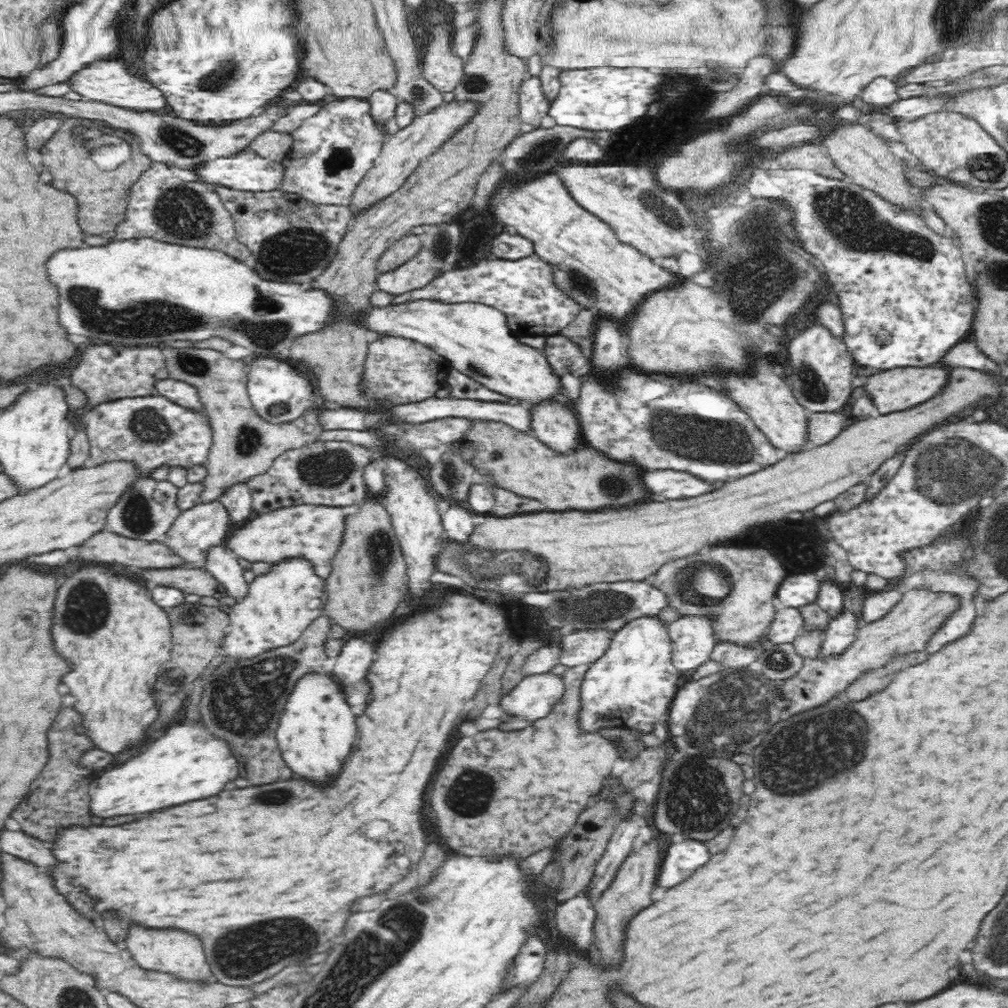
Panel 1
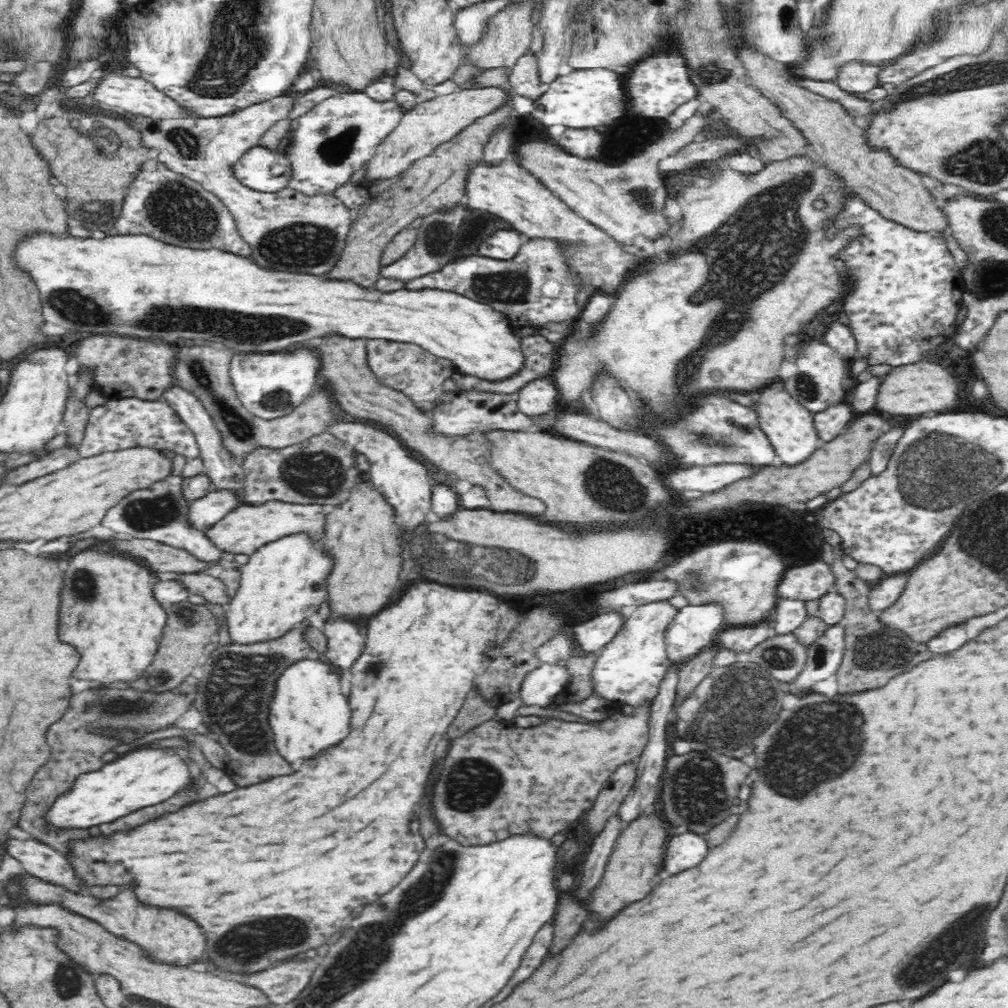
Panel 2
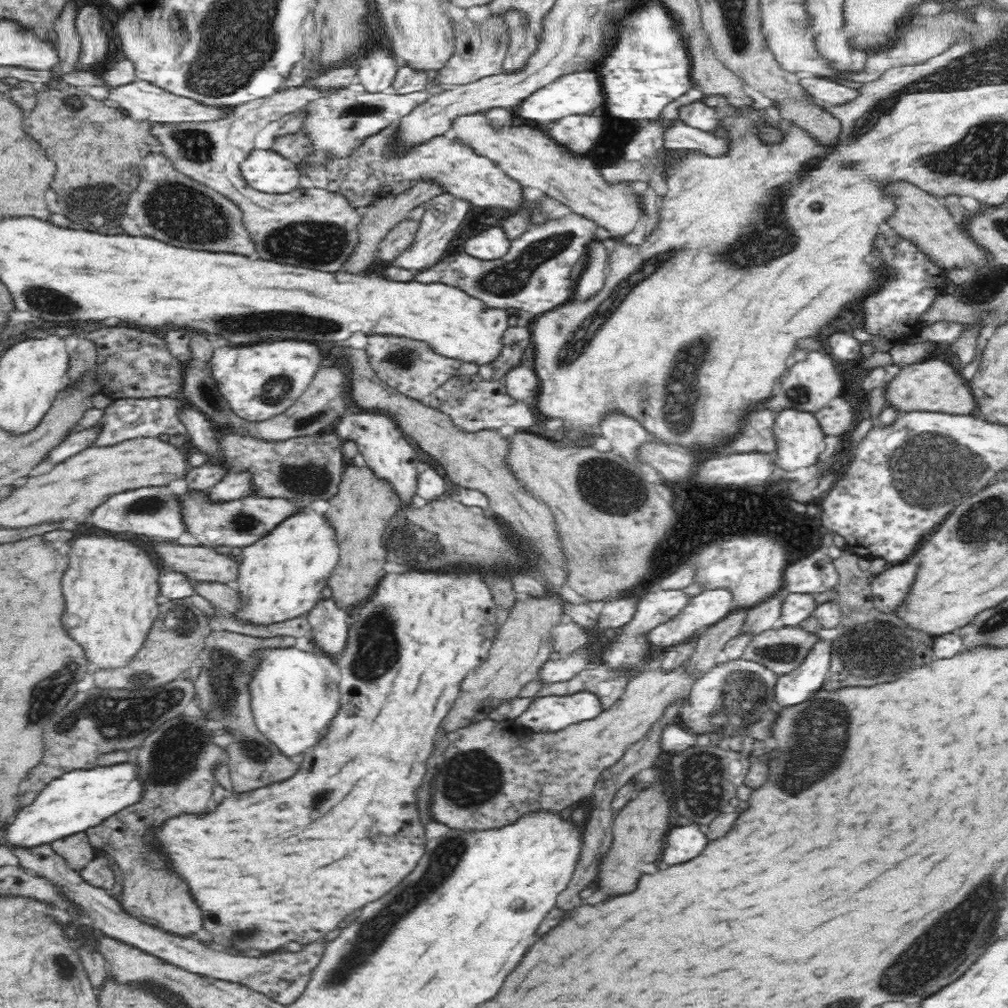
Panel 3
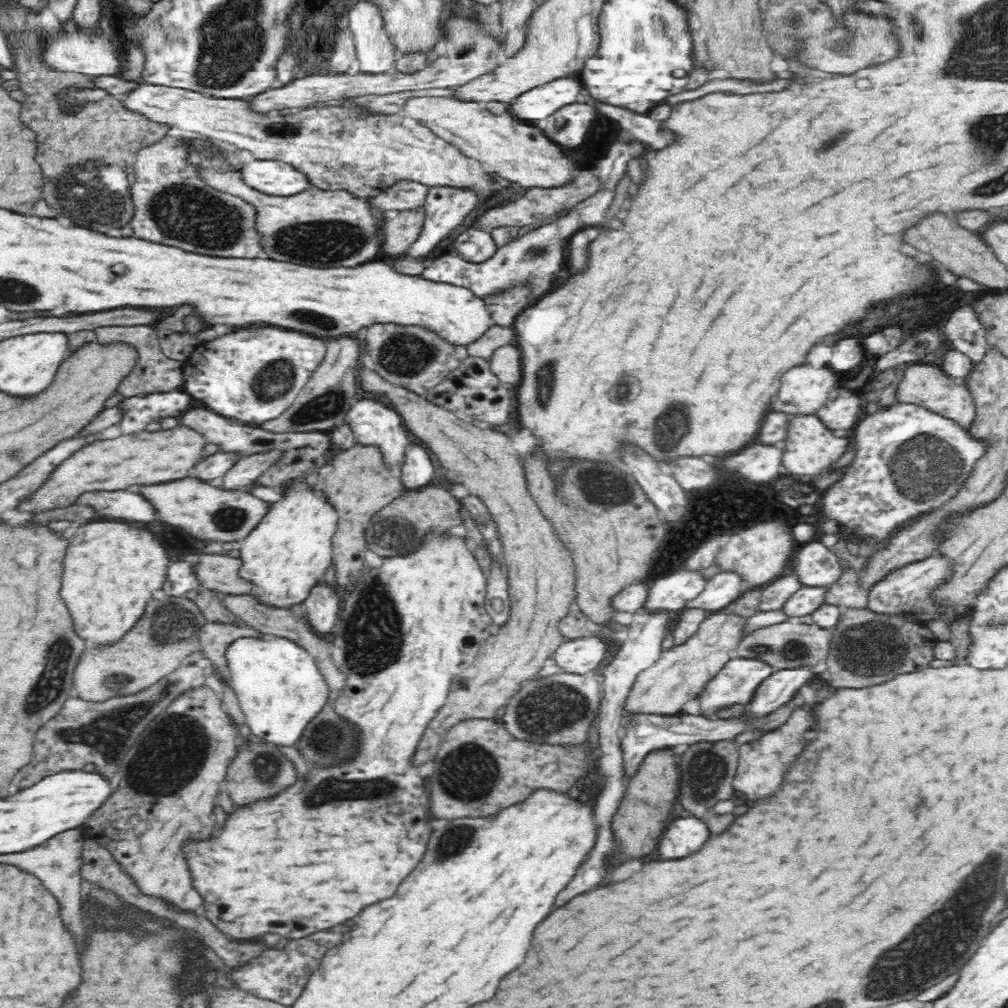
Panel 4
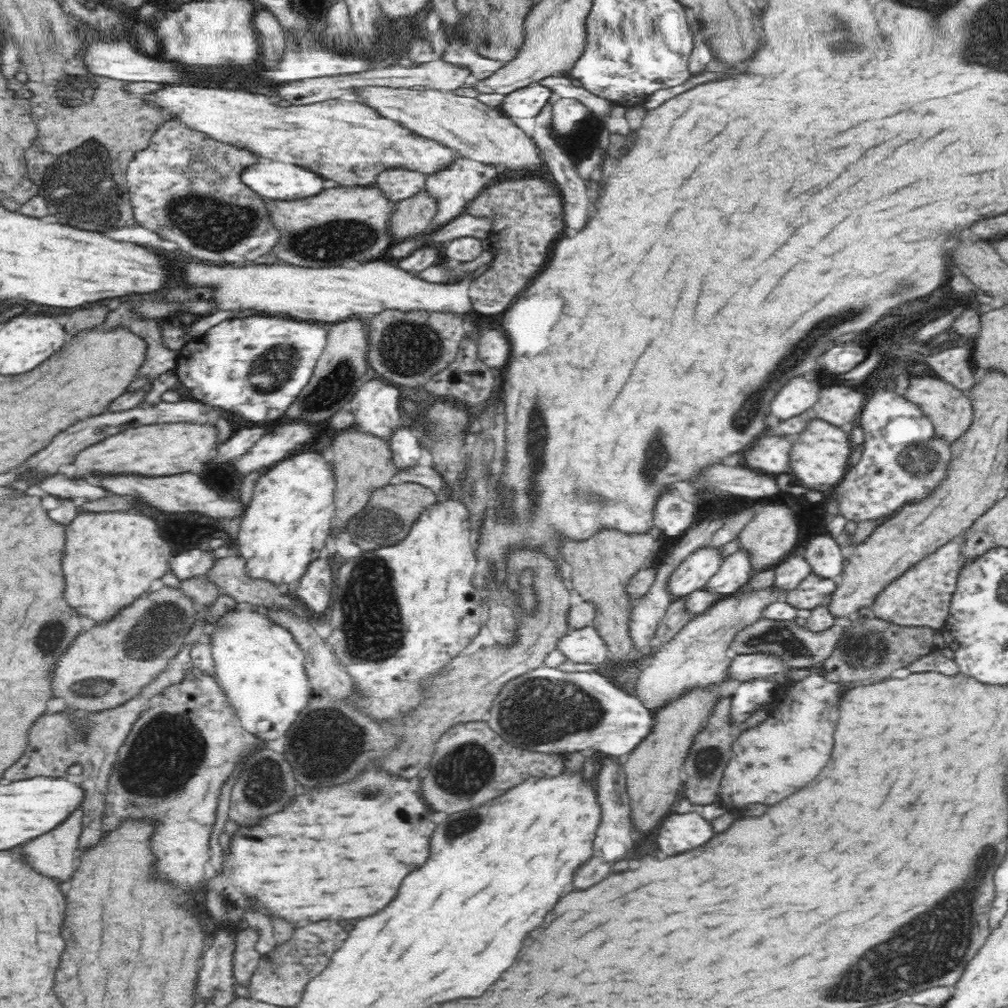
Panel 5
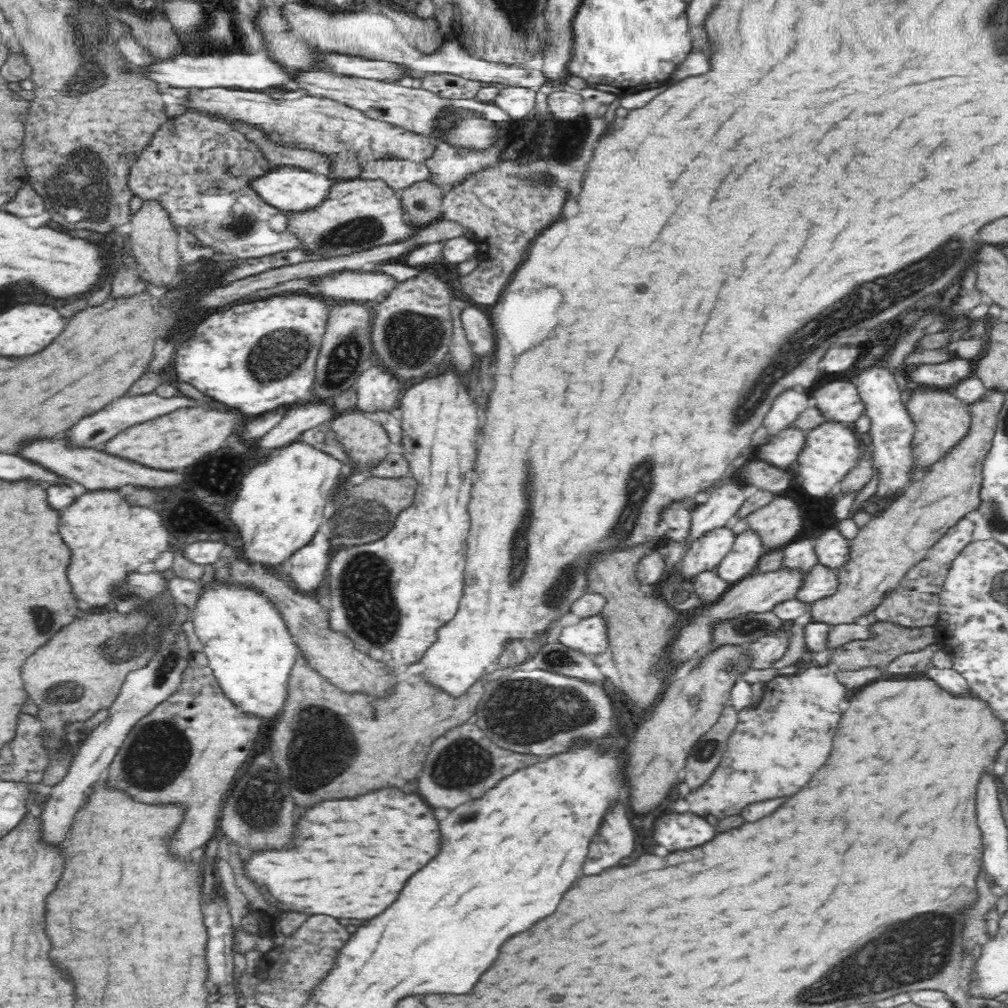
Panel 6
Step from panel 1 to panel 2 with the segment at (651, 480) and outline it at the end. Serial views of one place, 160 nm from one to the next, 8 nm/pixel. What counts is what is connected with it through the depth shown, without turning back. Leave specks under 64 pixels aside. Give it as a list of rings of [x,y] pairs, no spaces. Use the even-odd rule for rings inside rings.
[[[716,464],[688,468],[688,470],[676,470],[668,476],[664,476],[664,482],[668,488],[676,492],[688,492],[688,494],[712,493],[740,480],[748,478],[750,474],[758,471],[760,467],[744,464]]]

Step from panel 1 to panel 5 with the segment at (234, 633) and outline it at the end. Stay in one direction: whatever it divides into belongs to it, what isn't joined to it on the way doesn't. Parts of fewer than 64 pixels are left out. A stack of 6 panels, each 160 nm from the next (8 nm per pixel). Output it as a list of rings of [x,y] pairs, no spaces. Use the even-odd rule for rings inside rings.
[[[300,452],[280,460],[280,462],[273,464],[271,467],[262,471],[256,486],[250,495],[250,502],[244,506],[244,512],[240,518],[240,530],[238,530],[237,553],[246,559],[246,573],[252,578],[265,578],[266,580],[275,582],[276,584],[289,584],[290,581],[296,581],[302,576],[306,570],[307,564],[313,561],[320,552],[324,549],[326,538],[330,534],[331,518],[334,512],[334,491],[336,490],[336,475],[334,475],[334,465],[330,462],[327,454],[320,452]]]

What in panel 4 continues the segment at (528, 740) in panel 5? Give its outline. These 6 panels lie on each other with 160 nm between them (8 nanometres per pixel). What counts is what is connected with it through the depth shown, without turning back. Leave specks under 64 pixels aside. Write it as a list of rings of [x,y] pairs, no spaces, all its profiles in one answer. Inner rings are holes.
[[[812,665],[776,671],[775,674],[766,678],[758,686],[758,692],[754,693],[751,703],[744,708],[744,713],[749,712],[752,717],[762,717],[778,710],[783,704],[788,704],[796,696],[796,693],[813,678],[819,677],[814,674]],[[556,672],[542,680],[531,679],[507,700],[506,714],[499,720],[520,740],[538,744],[580,745],[588,738],[588,728],[601,706],[598,682],[579,674]],[[646,714],[646,716],[636,716],[630,724],[624,724],[625,734],[622,737],[622,746],[624,753],[624,777],[630,780],[631,776],[639,769],[643,763],[643,758],[650,754],[650,751],[662,750],[662,747],[675,747],[680,744],[693,745],[694,743],[715,743],[733,740],[737,734],[742,733],[747,726],[745,720],[738,720],[737,717],[720,718],[709,721],[699,714],[696,716],[676,715],[656,716]]]

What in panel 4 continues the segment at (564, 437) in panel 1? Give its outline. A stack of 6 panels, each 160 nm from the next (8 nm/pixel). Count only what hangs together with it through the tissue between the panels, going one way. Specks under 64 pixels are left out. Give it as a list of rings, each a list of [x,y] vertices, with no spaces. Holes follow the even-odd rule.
[[[514,344],[498,348],[488,360],[491,371],[500,379],[503,385],[518,386],[523,377],[521,353]]]

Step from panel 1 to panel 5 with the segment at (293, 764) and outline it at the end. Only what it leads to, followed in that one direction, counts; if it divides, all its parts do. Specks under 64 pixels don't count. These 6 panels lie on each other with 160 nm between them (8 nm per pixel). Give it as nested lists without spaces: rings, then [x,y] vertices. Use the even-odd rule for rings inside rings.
[[[239,604],[236,608],[224,612],[214,624],[209,626],[205,641],[211,648],[217,684],[228,697],[243,729],[248,733],[258,734],[260,738],[266,740],[283,738],[282,734],[294,722],[296,714],[304,708],[308,700],[313,698],[303,666],[306,658],[292,633],[282,626],[282,623],[271,619],[262,608]]]

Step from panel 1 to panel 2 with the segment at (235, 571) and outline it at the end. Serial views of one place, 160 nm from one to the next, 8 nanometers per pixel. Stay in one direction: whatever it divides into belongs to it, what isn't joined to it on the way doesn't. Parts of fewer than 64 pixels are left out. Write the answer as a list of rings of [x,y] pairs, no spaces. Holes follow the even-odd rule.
[[[168,475],[165,479],[154,482],[148,488],[132,491],[116,506],[106,511],[102,526],[126,534],[130,538],[152,539],[173,547],[189,551],[196,558],[207,563],[224,562],[223,551],[220,550],[207,536],[194,529],[186,516],[189,503],[182,492],[182,476]]]

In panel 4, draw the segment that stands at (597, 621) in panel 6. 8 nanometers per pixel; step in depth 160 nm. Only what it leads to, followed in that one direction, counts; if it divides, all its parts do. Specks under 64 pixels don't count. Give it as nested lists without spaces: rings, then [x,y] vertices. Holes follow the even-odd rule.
[[[580,637],[564,641],[551,662],[568,674],[586,674],[600,666],[606,658],[606,644],[598,637]]]

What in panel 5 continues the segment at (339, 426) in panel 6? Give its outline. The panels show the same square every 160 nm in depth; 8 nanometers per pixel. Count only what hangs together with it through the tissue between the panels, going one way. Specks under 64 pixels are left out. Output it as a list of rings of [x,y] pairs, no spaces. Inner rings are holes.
[[[358,424],[338,431],[331,443],[328,457],[334,465],[334,475],[336,475],[332,530],[342,528],[343,531],[349,518],[364,508],[371,490],[394,482],[393,472],[396,467],[389,442],[360,429]]]

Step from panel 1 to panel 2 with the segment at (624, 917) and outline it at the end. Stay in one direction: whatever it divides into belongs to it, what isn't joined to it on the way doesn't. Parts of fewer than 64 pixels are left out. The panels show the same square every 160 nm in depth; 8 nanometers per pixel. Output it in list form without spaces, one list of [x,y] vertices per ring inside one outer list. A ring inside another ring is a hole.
[[[654,814],[646,818],[638,817],[622,829],[615,842],[615,849],[606,863],[602,880],[588,900],[590,904],[587,904],[587,907],[590,906],[590,910],[600,916],[598,922],[606,922],[606,918],[612,918],[614,914],[618,914],[622,906],[628,906],[630,902],[638,902],[638,898],[646,898],[646,894],[652,890],[650,880],[660,870],[664,860],[664,850],[668,841],[666,830],[664,822]]]

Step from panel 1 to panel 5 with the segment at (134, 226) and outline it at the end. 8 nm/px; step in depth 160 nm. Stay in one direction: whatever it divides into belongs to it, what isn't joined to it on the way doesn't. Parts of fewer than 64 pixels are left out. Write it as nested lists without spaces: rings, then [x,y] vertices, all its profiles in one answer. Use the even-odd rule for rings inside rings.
[[[174,118],[168,122],[164,121],[156,129],[156,132],[153,132],[148,146],[144,146],[144,149],[134,154],[132,160],[126,166],[128,170],[124,172],[126,178],[122,180],[122,183],[125,183],[130,193],[130,206],[132,206],[132,210],[134,211],[134,220],[140,222],[142,226],[150,228],[150,230],[158,230],[164,240],[172,240],[172,242],[180,244],[180,248],[182,248],[184,252],[188,252],[188,254],[192,254],[192,256],[196,256],[196,258],[204,258],[204,260],[212,260],[212,262],[214,262],[214,260],[220,260],[220,262],[248,262],[248,260],[256,260],[256,258],[260,258],[260,256],[272,252],[272,250],[276,248],[278,240],[281,238],[281,230],[274,225],[273,218],[269,215],[267,200],[255,194],[248,186],[245,186],[241,180],[245,170],[248,169],[249,166],[257,165],[260,159],[259,155],[250,151],[250,149],[246,149],[246,147],[219,141],[218,139],[189,127],[184,121]]]

